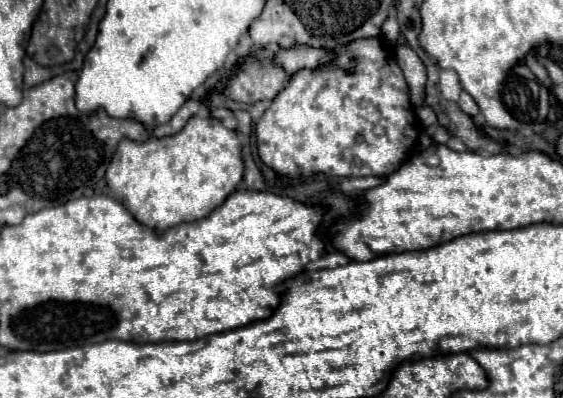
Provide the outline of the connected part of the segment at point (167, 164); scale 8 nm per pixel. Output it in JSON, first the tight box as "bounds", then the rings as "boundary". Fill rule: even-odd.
{"bounds":[105,115,245,231],"boundary":[[[193,115],[175,135],[149,137],[147,141],[121,139],[105,179],[111,193],[139,223],[165,231],[179,223],[207,217],[237,189],[243,171],[245,165],[237,133],[215,117]]]}

